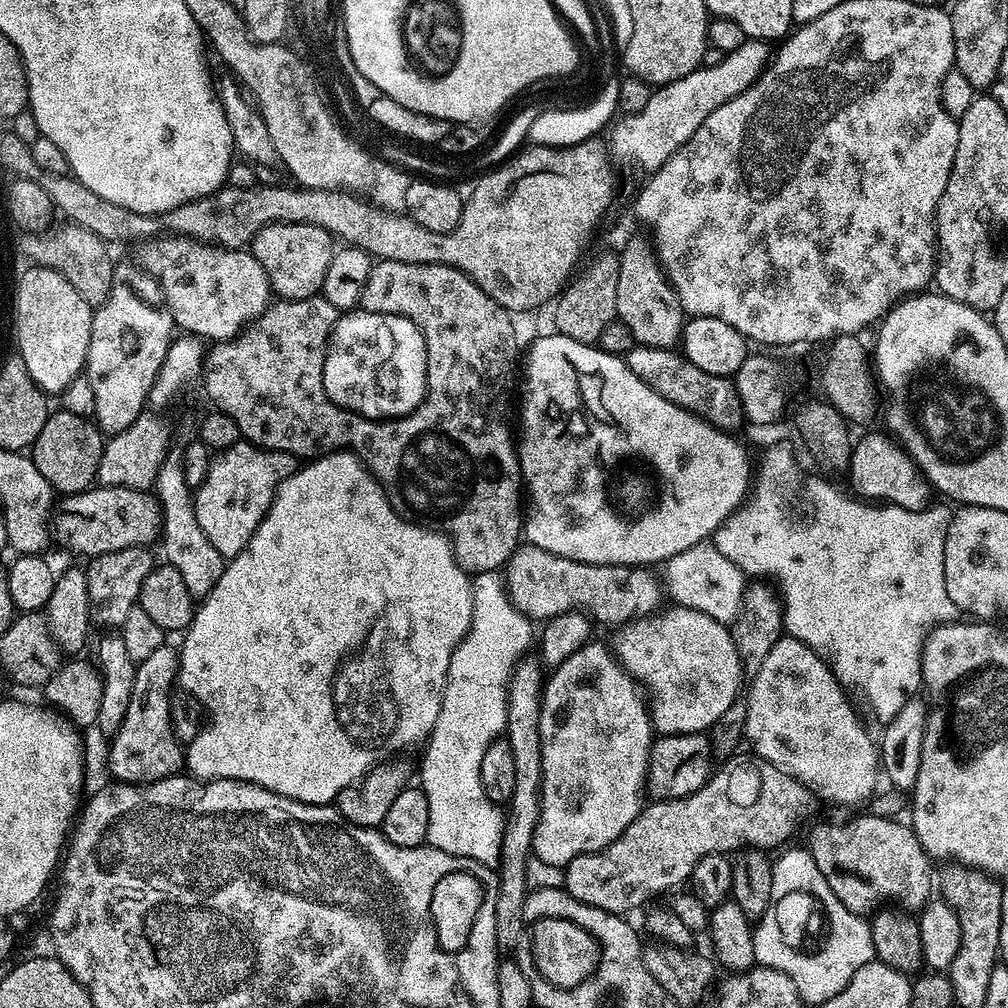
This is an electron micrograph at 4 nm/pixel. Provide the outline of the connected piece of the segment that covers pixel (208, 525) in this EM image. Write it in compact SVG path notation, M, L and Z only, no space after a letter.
M247 442L223 449L211 461L205 480L195 489L194 499L198 526L202 526L202 534L210 538L218 554L231 558L239 556L248 547L250 538L270 510L276 488L297 467L297 457L285 452L271 452Z

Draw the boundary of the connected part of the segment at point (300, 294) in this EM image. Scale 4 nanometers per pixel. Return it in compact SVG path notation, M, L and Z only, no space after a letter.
M268 224L250 245L252 257L266 270L273 293L282 300L305 300L321 295L326 269L334 251L334 238L313 224Z

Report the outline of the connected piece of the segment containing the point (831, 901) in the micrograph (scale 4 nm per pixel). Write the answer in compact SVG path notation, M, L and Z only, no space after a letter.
M807 847L787 848L779 853L780 857L775 857L772 865L770 906L766 906L752 930L754 958L759 967L782 970L782 974L786 974L790 982L798 986L798 994L805 1005L819 1006L841 992L850 982L850 978L854 978L854 974L862 970L862 966L873 963L876 960L876 951L870 938L869 921L859 912L846 910L846 906L842 906L842 902L834 898L834 890L830 890L826 878L822 878L822 870L818 870Z

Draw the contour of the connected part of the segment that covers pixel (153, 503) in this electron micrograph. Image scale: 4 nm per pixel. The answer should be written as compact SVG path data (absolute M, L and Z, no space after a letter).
M93 486L87 492L73 492L55 505L50 517L50 532L64 548L91 558L105 556L130 546L148 546L161 535L160 504L151 491L139 488Z

